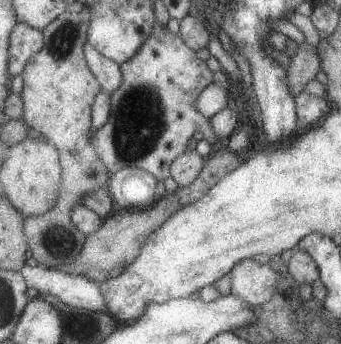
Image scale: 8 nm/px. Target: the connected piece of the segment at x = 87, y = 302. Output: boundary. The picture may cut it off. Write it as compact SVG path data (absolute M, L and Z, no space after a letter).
M26 264L19 273L26 281L26 287L34 287L39 294L53 295L68 307L105 311L100 284L79 274L68 274L59 268L46 268L41 264L34 267Z

